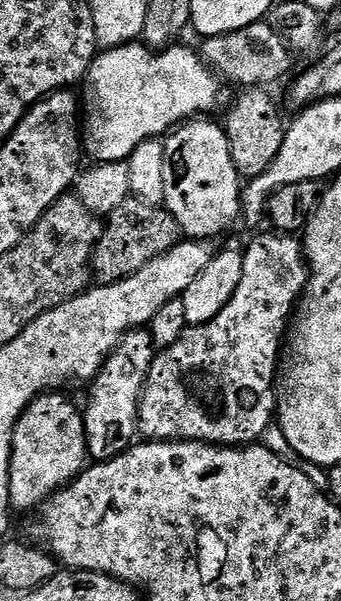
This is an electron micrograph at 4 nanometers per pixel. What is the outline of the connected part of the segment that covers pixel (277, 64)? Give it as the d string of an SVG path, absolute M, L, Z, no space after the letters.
M270 21L254 22L245 28L241 28L237 32L229 32L228 34L218 34L212 38L203 38L203 50L201 49L201 57L216 74L232 78L241 88L267 88L270 82L279 82L291 70L291 57L293 51L283 37L276 32Z

